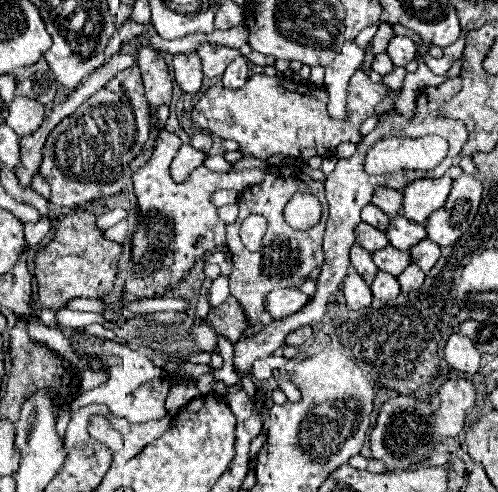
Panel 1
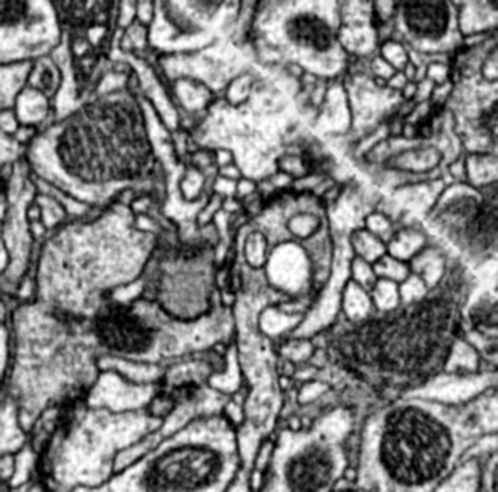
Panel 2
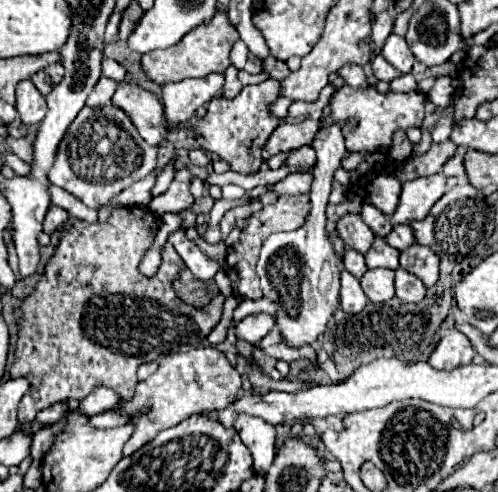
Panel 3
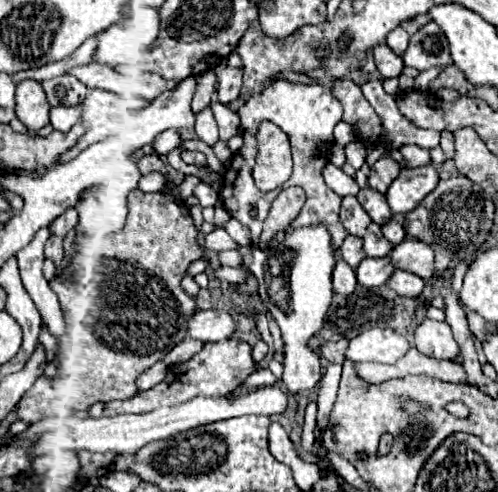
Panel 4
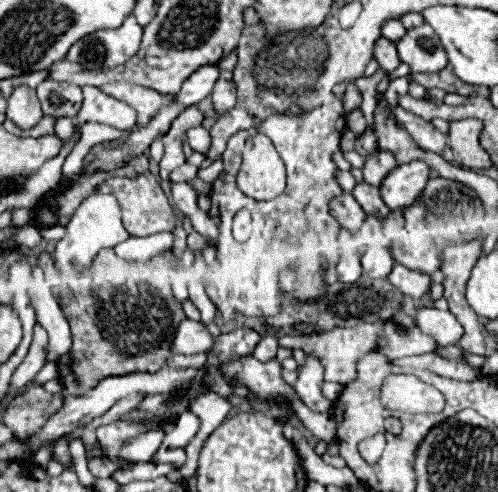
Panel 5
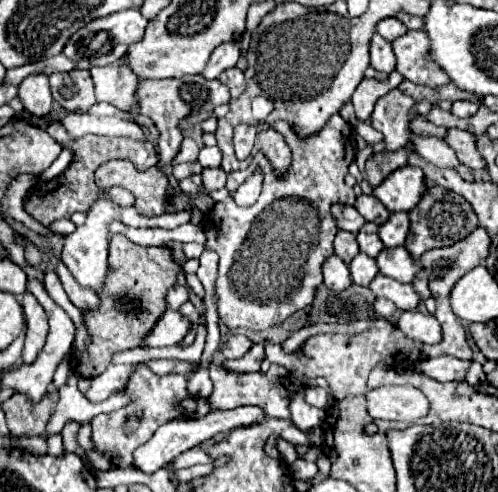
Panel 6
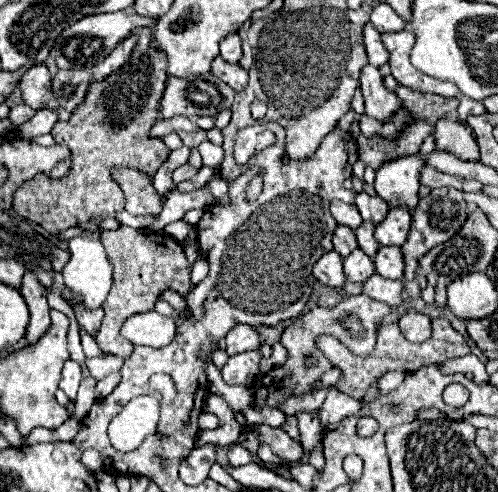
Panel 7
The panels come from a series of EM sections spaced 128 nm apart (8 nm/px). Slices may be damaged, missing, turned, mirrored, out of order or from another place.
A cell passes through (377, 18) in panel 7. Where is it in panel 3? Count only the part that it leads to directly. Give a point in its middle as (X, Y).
(396, 51)

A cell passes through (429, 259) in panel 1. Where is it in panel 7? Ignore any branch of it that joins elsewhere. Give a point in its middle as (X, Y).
(389, 261)

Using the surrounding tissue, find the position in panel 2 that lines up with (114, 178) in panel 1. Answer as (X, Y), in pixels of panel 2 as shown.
(118, 170)

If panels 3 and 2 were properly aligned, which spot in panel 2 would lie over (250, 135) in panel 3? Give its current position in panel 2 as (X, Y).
(254, 138)

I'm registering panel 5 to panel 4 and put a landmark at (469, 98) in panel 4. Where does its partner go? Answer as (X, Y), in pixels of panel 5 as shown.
(466, 95)

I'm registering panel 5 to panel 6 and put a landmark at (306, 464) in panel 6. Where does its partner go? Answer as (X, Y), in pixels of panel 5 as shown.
(315, 454)

